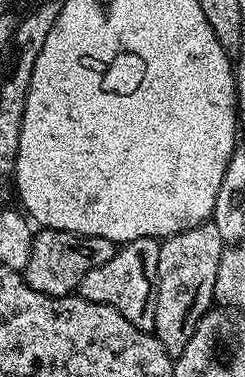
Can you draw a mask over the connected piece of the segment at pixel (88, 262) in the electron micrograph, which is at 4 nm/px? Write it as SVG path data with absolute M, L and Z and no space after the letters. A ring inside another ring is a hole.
M41 228L32 238L30 261L26 263L22 276L27 285L34 287L34 291L42 291L51 297L67 297L79 290L82 278L89 271L94 271L94 267L110 263L117 248L117 242L110 239Z

